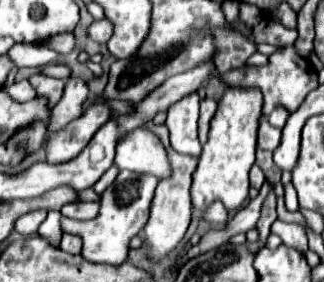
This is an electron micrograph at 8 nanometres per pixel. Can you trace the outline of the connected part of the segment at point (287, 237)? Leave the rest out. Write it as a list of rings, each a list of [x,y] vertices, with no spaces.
[[[276,220],[272,224],[272,234],[278,234],[286,246],[298,248],[302,254],[306,254],[308,238],[306,238],[306,232],[304,232],[304,228],[300,224],[288,224],[288,222]]]

